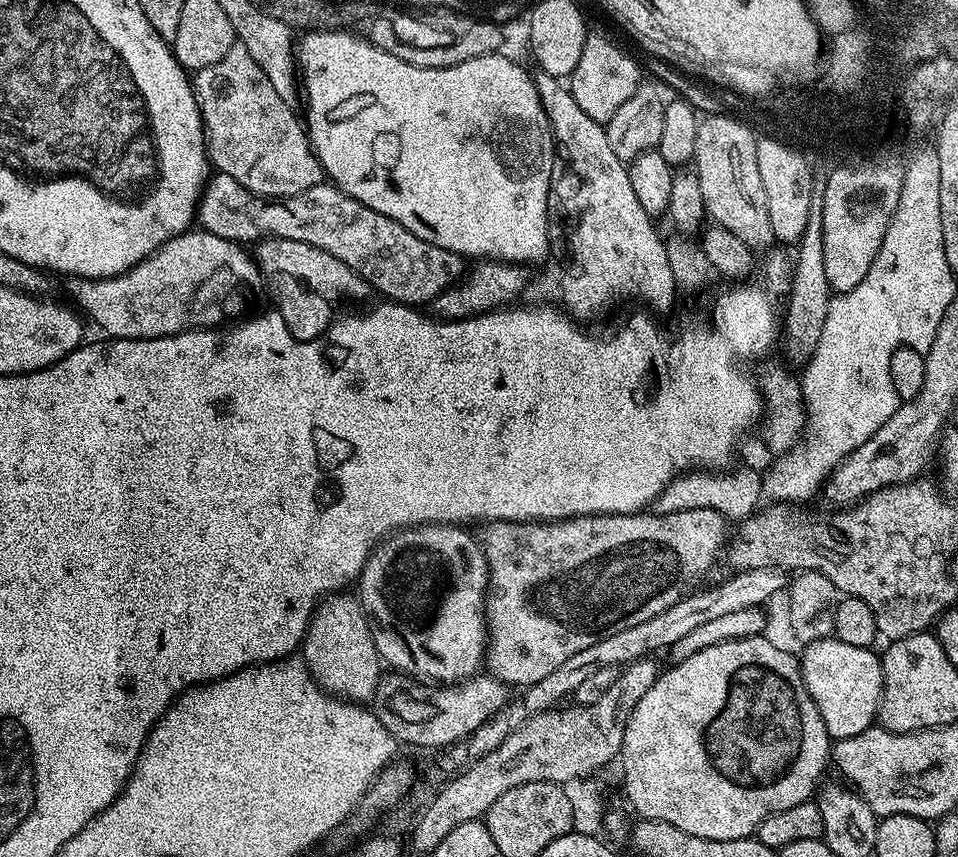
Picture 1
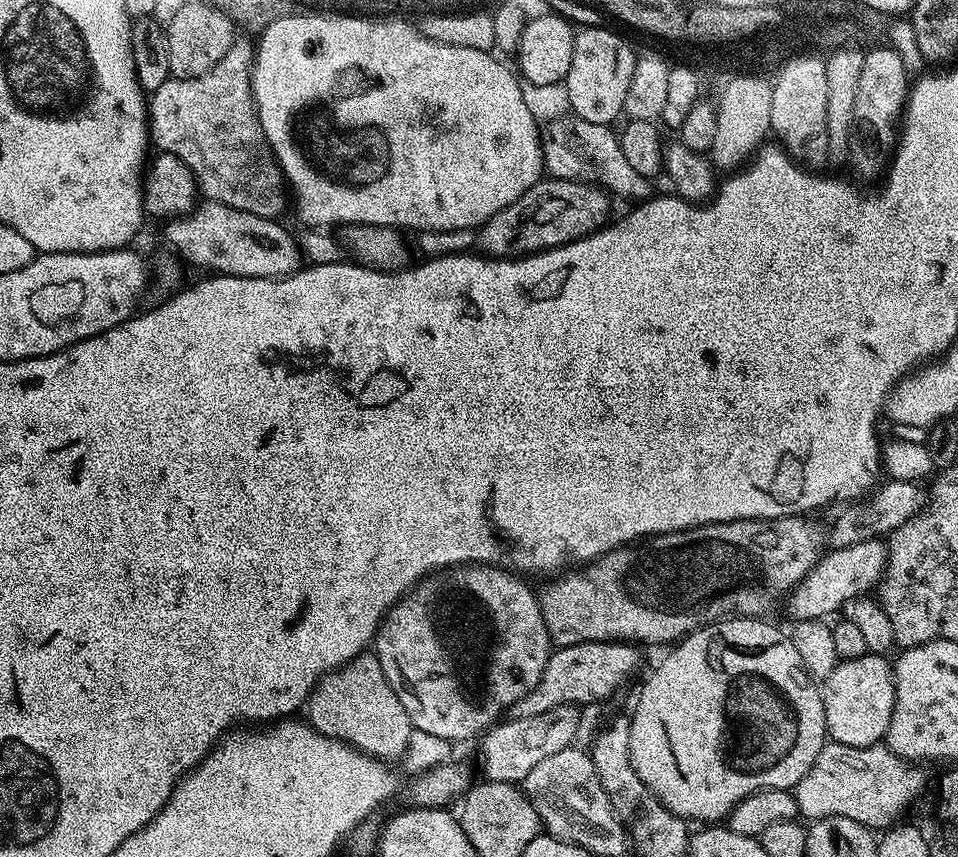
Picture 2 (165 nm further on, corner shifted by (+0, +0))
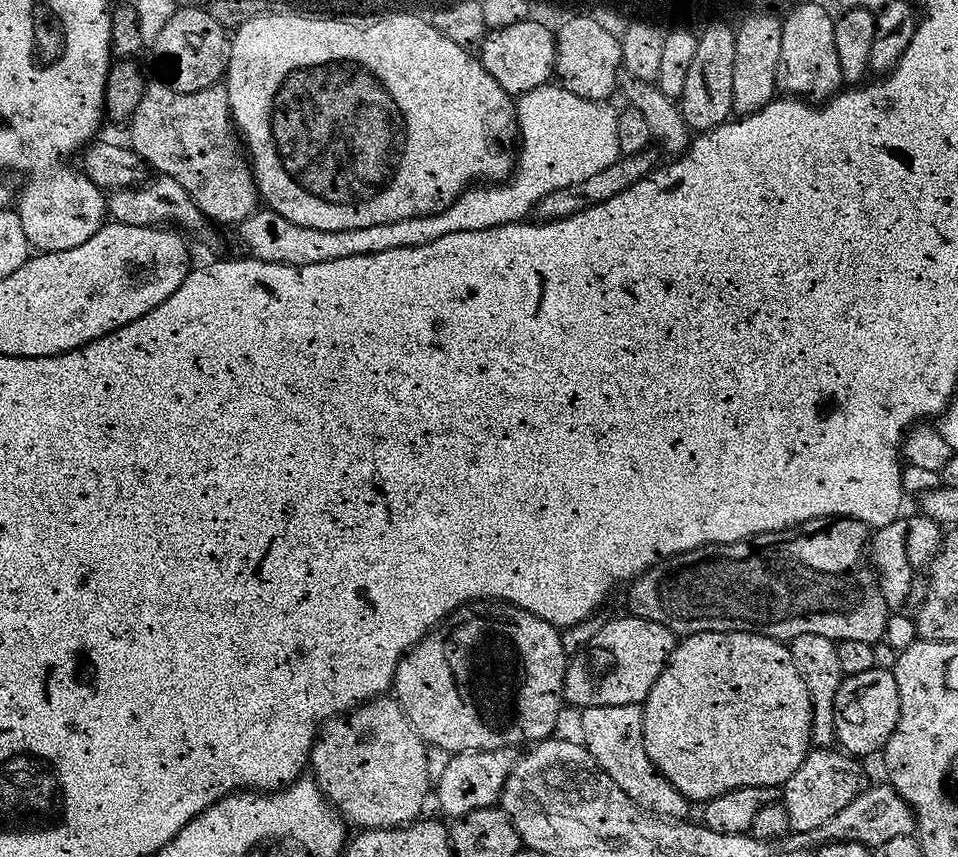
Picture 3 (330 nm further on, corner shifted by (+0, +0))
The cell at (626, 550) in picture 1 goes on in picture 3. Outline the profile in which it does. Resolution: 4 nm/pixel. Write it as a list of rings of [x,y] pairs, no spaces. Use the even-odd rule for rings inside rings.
[[[834,516],[818,520],[807,520],[805,524],[797,524],[795,528],[786,528],[783,532],[764,532],[760,536],[752,536],[748,540],[739,540],[733,544],[707,544],[696,548],[692,552],[684,552],[681,556],[669,556],[661,559],[660,563],[652,565],[641,576],[627,585],[628,608],[627,611],[633,616],[650,618],[650,622],[662,622],[677,637],[691,636],[694,632],[730,632],[733,630],[763,630],[766,635],[775,640],[791,642],[798,638],[798,634],[822,634],[822,638],[831,640],[846,640],[848,642],[866,642],[875,645],[883,641],[886,622],[890,615],[889,597],[883,591],[878,590],[872,584],[864,585],[856,580],[856,567],[860,564],[860,555],[865,555],[866,540],[860,535],[866,532],[865,525],[849,516]]]

